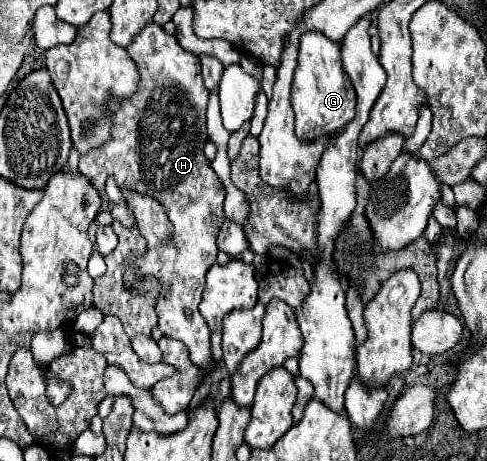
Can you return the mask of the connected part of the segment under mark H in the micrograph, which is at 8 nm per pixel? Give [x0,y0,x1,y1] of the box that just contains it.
[79,22,225,368]

